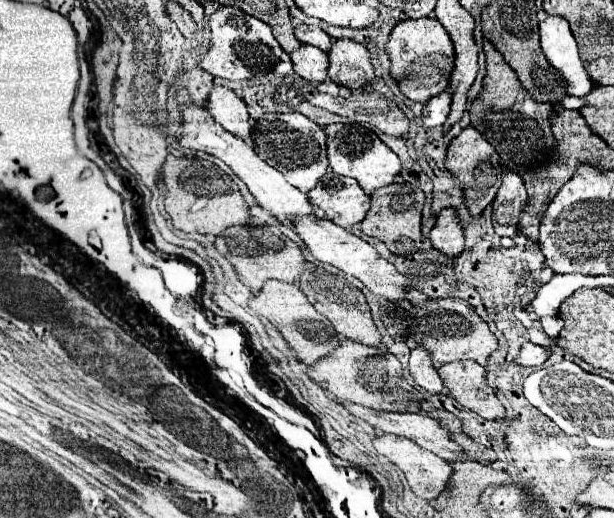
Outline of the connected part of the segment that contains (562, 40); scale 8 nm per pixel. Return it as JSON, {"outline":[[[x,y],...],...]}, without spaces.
{"outline":[[[547,16],[539,24],[539,34],[547,60],[567,80],[567,92],[571,96],[585,96],[593,88],[593,82],[579,58],[579,48],[569,30],[569,22],[563,16]]]}

